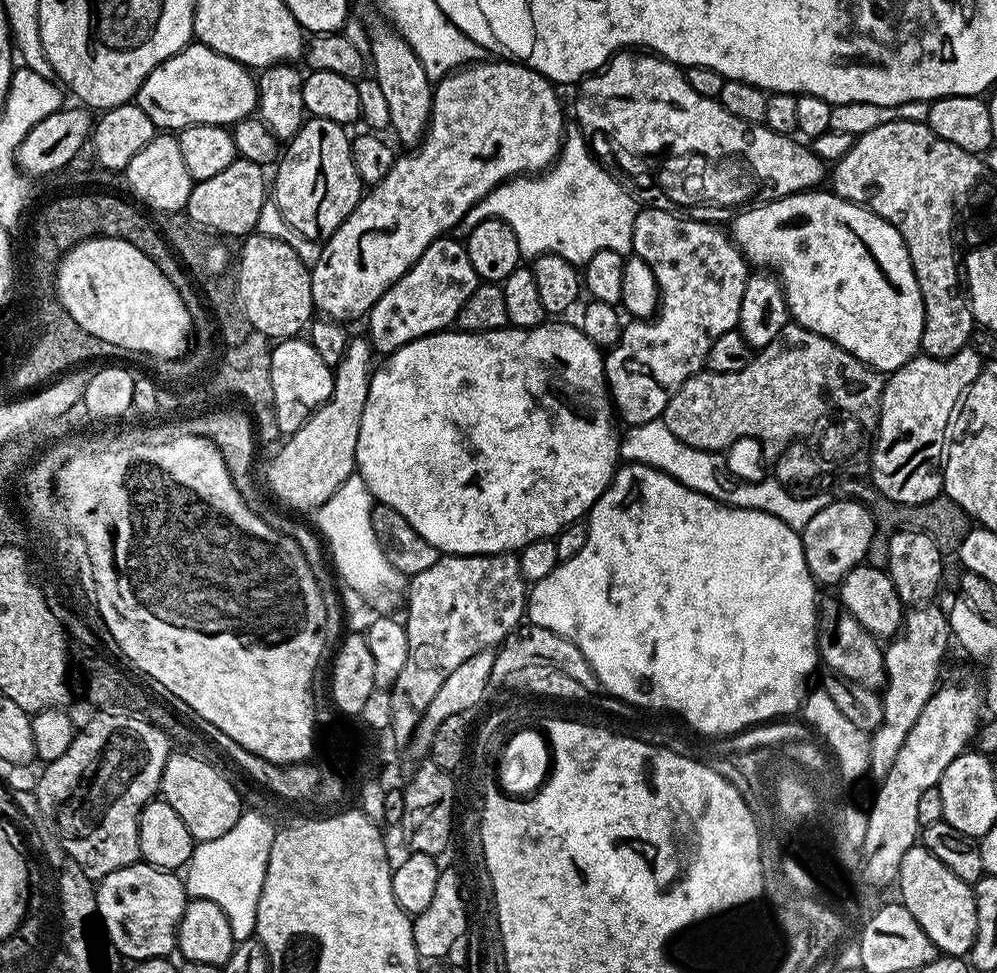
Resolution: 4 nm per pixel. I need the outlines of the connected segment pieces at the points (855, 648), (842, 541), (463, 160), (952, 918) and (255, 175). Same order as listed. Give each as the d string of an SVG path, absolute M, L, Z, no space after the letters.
M839 603L823 605L818 616L818 635L816 646L820 649L823 667L829 673L844 676L850 682L858 682L867 688L883 689L888 682L884 648L881 641L858 622L850 613L845 612Z
M829 499L828 505L818 510L818 514L814 514L814 518L810 518L810 522L806 522L802 530L806 566L820 586L839 585L846 578L846 574L850 574L850 570L865 563L872 539L878 534L873 509L859 500L843 499Z
M477 62L463 68L457 68L456 71L449 72L447 76L443 76L439 80L432 90L432 118L428 122L428 131L425 132L418 147L415 150L405 151L403 153L405 156L403 154L397 155L390 174L386 174L386 178L382 178L380 184L371 185L369 192L372 193L369 196L368 193L361 195L358 206L346 218L346 222L342 222L342 226L338 226L338 230L334 230L334 234L323 241L320 257L310 268L312 274L312 302L315 311L321 317L333 322L349 322L348 320L356 320L359 316L360 319L367 317L368 313L372 311L372 307L378 302L378 298L382 298L382 294L386 294L388 287L394 282L398 282L398 278L402 278L402 274L406 274L410 270L410 266L414 266L414 262L418 262L418 258L434 241L441 239L445 234L451 233L448 231L451 228L455 229L459 225L460 219L480 199L486 194L490 194L490 190L494 190L505 180L517 176L539 174L545 171L560 155L560 145L566 135L566 123L564 124L564 108L560 105L559 94L556 93L558 91L557 85L526 64L519 62L484 63Z
M917 846L906 850L898 877L899 899L906 910L914 914L914 922L926 930L930 942L934 942L937 953L946 956L967 957L972 951L978 930L976 894L973 885L962 882L929 850Z
M237 158L230 166L226 166L226 170L222 170L222 174L195 181L186 209L188 219L209 233L221 232L224 236L240 236L239 238L255 233L266 199L264 172L261 165Z

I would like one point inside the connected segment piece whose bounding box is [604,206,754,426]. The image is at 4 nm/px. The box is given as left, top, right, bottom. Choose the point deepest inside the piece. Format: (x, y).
(700, 273)

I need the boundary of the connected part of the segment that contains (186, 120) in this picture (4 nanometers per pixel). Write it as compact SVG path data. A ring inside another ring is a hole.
M190 42L144 79L134 103L146 110L146 118L160 130L179 130L191 124L235 126L257 111L258 80L234 58L226 58L205 44Z

